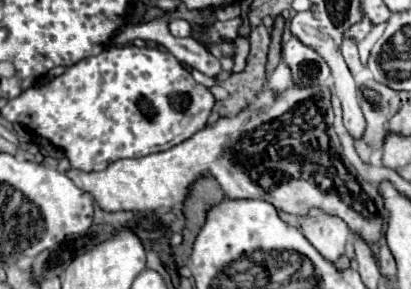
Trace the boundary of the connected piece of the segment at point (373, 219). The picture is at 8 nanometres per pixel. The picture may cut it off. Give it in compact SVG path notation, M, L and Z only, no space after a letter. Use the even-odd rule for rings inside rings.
M289 84L287 90L279 94L275 94L269 88L263 88L247 106L247 112L241 110L237 116L219 118L215 124L199 130L193 138L177 144L171 150L149 154L143 158L117 160L101 172L81 172L71 168L67 176L81 190L89 192L95 198L95 202L107 212L149 212L157 208L173 208L175 204L183 204L187 200L187 196L191 194L191 186L199 178L213 176L223 188L225 196L231 200L265 200L273 204L277 210L295 214L299 218L309 216L313 208L325 214L333 214L341 218L349 226L349 230L357 234L375 252L379 240L383 238L383 228L387 226L389 210L385 208L385 200L379 194L377 186L365 182L355 170L355 166L343 156L343 148L333 126L335 112L331 106L331 98L333 90L321 90L319 84ZM271 146L277 150L277 162L271 162Z

